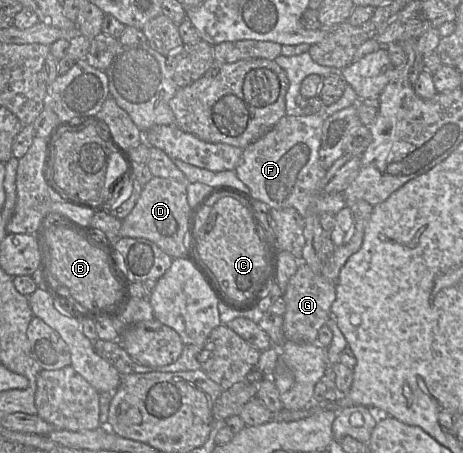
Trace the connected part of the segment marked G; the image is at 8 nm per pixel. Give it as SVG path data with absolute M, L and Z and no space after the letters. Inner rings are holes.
M364 200L347 203L346 206L350 207L355 223L355 231L350 241L341 246L335 246L333 255L323 263L321 272L315 272L303 259L299 260L300 265L296 273L290 278L282 294L286 305L286 311L283 315L283 328L285 340L287 341L298 344L318 343L319 329L332 317L331 306L336 299L336 284L340 270L348 258L360 249L366 224L374 209L374 206Z

